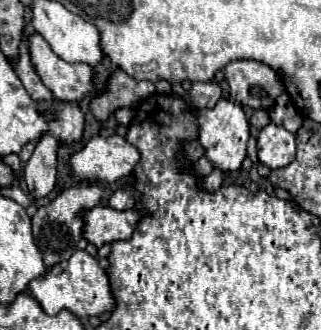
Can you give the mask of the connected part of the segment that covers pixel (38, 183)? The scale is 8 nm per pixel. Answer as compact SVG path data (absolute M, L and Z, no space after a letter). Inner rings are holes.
M44 134L36 142L32 158L24 166L24 180L34 198L44 198L56 182L56 150L58 140L52 134Z

